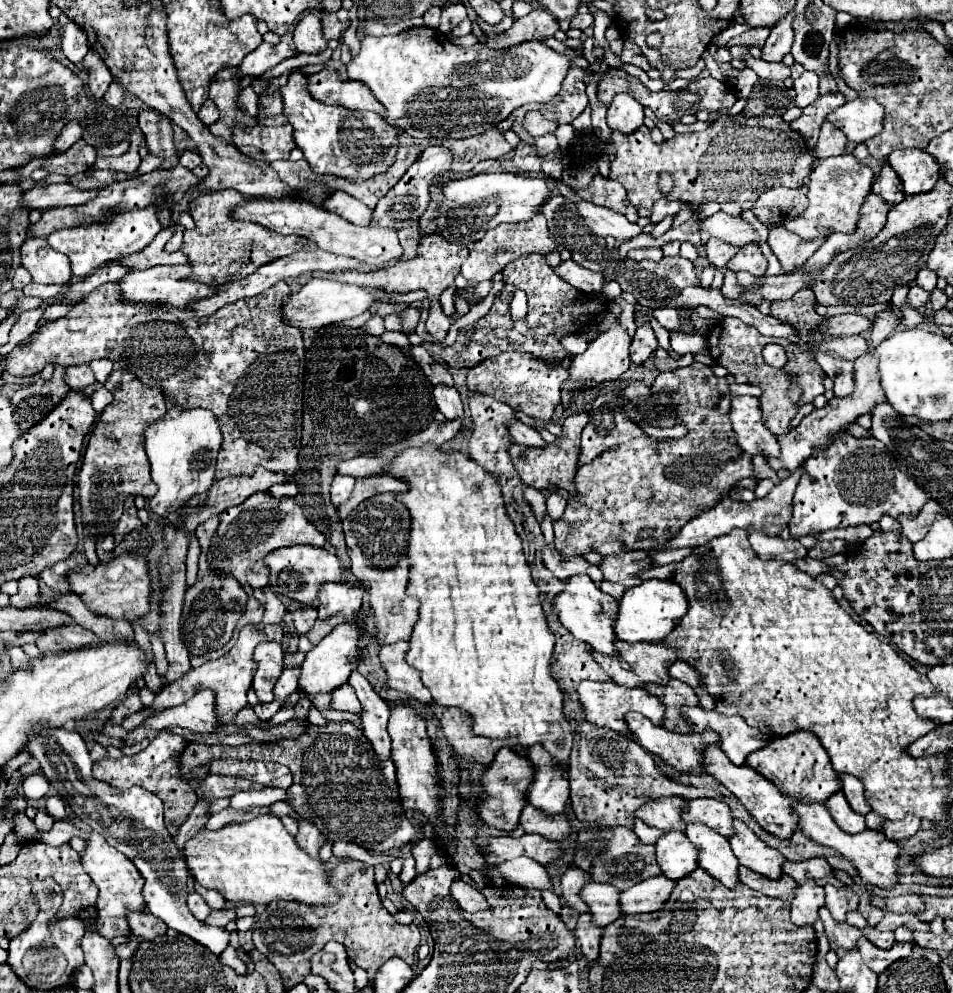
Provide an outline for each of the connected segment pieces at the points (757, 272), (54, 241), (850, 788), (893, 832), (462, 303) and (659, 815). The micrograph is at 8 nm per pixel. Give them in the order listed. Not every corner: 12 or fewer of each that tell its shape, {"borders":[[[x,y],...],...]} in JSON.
{"borders":[[[747,244],[729,260],[733,272],[763,276],[767,260],[757,244]],[[159,208],[47,238],[75,276],[137,254],[161,230]],[[849,774],[839,776],[847,802],[857,814],[871,808],[863,784]],[[917,816],[885,822],[889,840],[909,838],[919,830]],[[423,236],[413,260],[359,274],[359,286],[385,292],[425,290],[426,330],[435,342],[471,310],[441,312],[469,248]],[[683,798],[649,800],[637,818],[663,832],[683,830]]]}

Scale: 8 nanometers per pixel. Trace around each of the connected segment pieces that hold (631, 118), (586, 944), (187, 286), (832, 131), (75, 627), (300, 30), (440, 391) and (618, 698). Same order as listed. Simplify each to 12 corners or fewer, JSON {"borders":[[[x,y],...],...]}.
{"borders":[[[617,94],[607,124],[633,132],[643,124],[643,106],[631,94]],[[579,914],[575,938],[587,960],[599,956],[601,928]],[[153,266],[119,284],[135,304],[181,306],[215,292],[191,266]],[[823,122],[815,156],[829,158],[845,152],[845,134]],[[79,624],[39,632],[41,652],[59,652],[99,642]],[[305,14],[295,26],[299,52],[323,52],[321,18]],[[455,388],[433,390],[437,408],[447,420],[463,420],[463,404]],[[583,680],[577,688],[585,718],[627,732],[627,712],[653,724],[663,704],[645,688]]]}

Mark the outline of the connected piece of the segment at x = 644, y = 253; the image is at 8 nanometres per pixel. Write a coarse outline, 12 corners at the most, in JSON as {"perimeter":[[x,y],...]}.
{"perimeter":[[661,248],[629,250],[631,260],[661,260]]}

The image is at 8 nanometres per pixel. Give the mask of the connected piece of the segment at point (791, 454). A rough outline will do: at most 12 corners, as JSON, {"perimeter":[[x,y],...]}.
{"perimeter":[[855,362],[855,392],[777,436],[775,472],[793,472],[885,402],[877,362]]}

